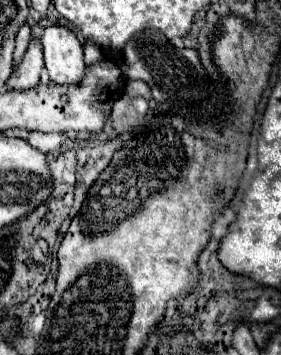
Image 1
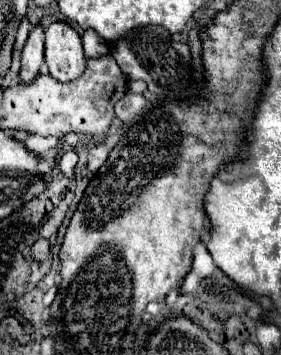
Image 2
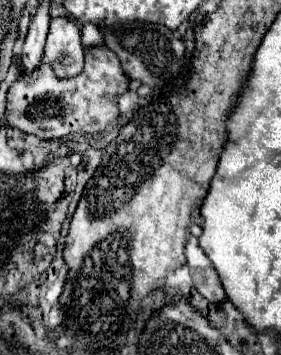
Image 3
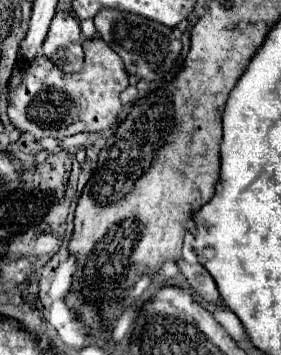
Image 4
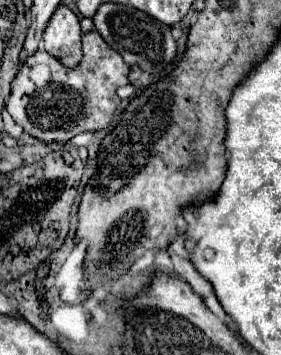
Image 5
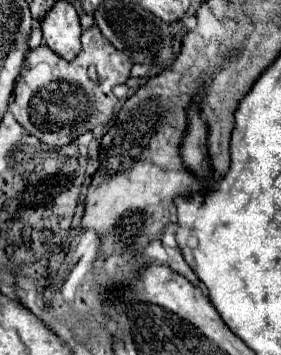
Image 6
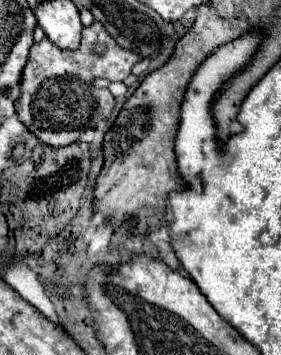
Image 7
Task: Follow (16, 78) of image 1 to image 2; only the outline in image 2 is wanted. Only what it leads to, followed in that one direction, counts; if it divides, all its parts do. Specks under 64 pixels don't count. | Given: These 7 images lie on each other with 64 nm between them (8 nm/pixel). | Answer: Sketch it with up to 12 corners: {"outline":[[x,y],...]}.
{"outline":[[36,24],[22,48],[20,82],[44,64],[44,28]]}

